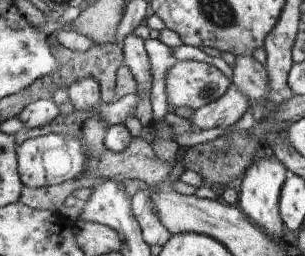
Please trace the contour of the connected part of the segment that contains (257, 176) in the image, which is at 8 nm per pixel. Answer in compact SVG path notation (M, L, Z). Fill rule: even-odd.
M263 156L256 160L248 167L247 171L241 177L237 186L240 192L240 207L248 214L249 219L253 221L260 229L263 229L268 235L274 239L279 239L287 227L281 215L280 197L284 187L288 166L277 156Z

